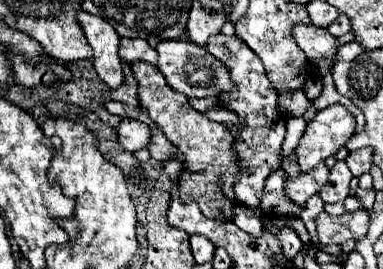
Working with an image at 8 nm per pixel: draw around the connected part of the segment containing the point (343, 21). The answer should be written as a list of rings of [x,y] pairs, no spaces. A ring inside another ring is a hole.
[[[337,16],[337,20],[327,28],[329,30],[329,34],[331,36],[335,36],[335,38],[339,38],[339,36],[343,36],[343,34],[347,34],[349,30],[351,30],[351,22],[349,22],[349,18],[347,16]]]

